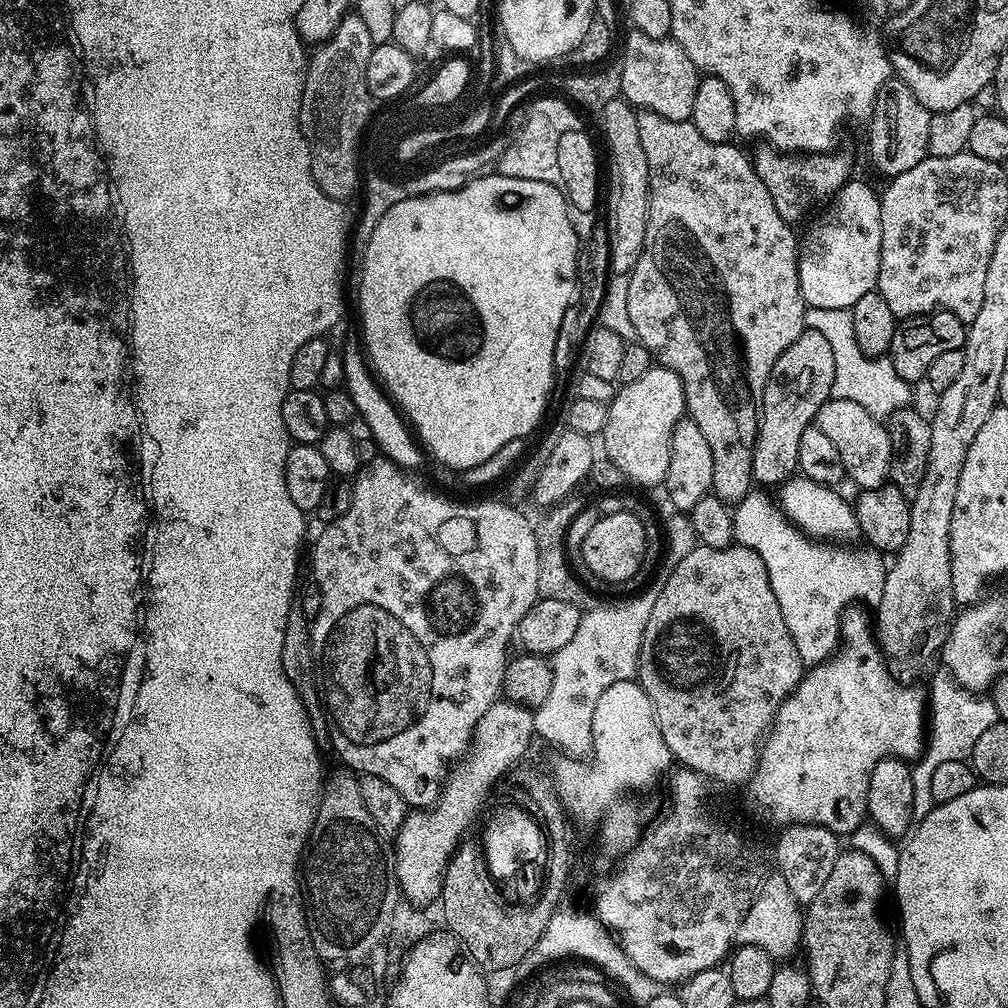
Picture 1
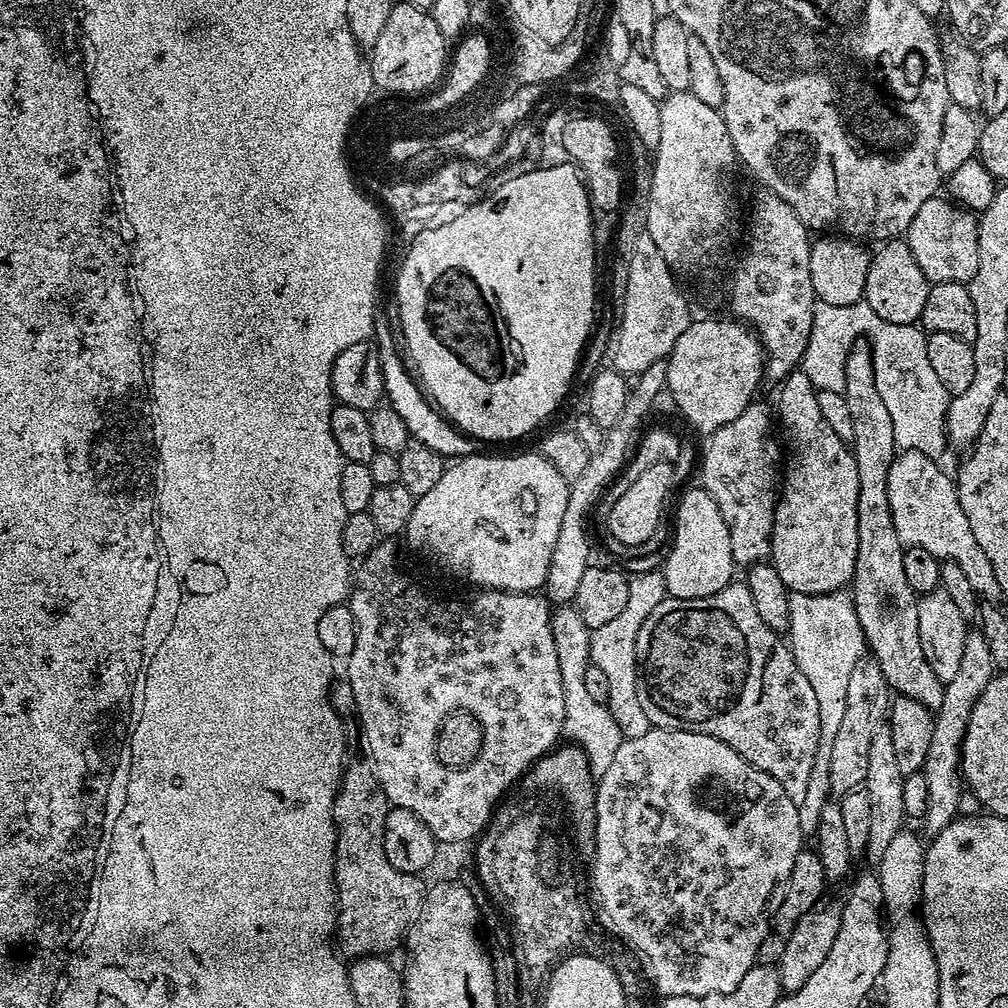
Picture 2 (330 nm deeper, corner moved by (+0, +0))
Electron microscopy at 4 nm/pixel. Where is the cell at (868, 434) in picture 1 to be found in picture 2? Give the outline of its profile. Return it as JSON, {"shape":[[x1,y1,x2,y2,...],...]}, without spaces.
{"shape":[[901,451,897,455,888,475,894,530,898,530,898,538,905,548,930,550,939,561,958,562,962,574,966,574,966,582,974,586,981,601,999,601,1000,587,998,578,994,578,994,566,990,566,990,558,982,554,982,546,978,546,974,530,970,530,970,518,962,510,953,477,949,473,947,476,938,465,935,459,921,452]]}

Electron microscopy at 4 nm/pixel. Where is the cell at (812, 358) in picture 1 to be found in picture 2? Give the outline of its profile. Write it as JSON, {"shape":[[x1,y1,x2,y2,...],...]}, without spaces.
{"shape":[[803,370,790,373,779,385,779,388,780,397,777,398,776,404,774,403,774,412,778,417,778,428,782,433,782,444,786,449,786,455,782,460,782,483,778,488,776,513,774,514,770,563,773,568,778,570,778,578,782,578,789,593,821,596,827,592,839,592,845,586,851,585,854,566,858,558,858,462,852,456,851,447,842,438,838,438,838,434,834,434,831,426,826,426,826,418,822,418,822,410,818,410,818,390,812,385,810,378,806,378]]}

